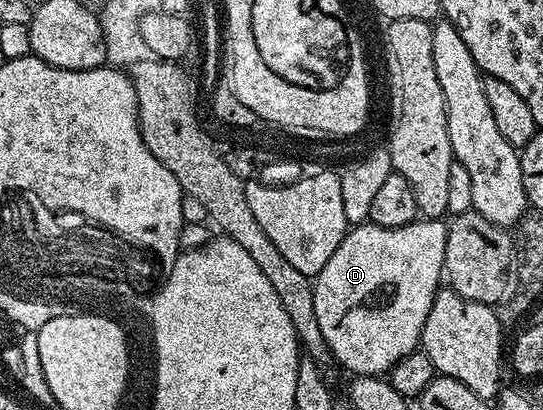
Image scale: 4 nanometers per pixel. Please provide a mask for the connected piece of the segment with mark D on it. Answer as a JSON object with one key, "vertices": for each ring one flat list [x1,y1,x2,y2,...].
{"vertices":[[416,218,411,224,397,226,396,228,377,226,370,222,364,222,354,225,348,231,347,236,341,242,341,246,337,246,337,250,333,250,333,258,329,258,329,262,325,262,325,266,321,266,321,270,313,277,315,286,313,290,313,306,317,310,317,326,321,326,321,334,325,334,327,350,333,357,333,360,336,360,341,367,348,368,351,371,349,373,355,376,382,377,384,374,390,373,391,367,397,362,401,362,401,358,405,358,410,352,414,352,420,347,423,339,425,318,429,318,429,310,433,306,433,298,439,293,441,281,445,276,443,263,445,262,446,241,447,224,442,219]]}

